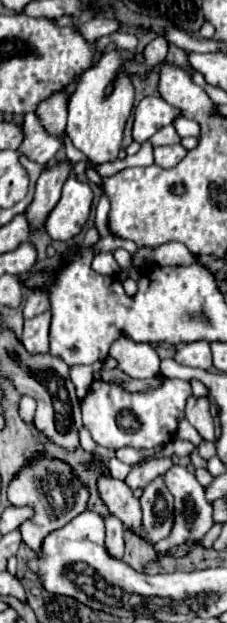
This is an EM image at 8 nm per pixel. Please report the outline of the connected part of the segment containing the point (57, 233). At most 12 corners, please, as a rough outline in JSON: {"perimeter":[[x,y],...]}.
{"perimeter":[[68,178],[46,220],[52,240],[72,240],[88,222],[92,188]]}

